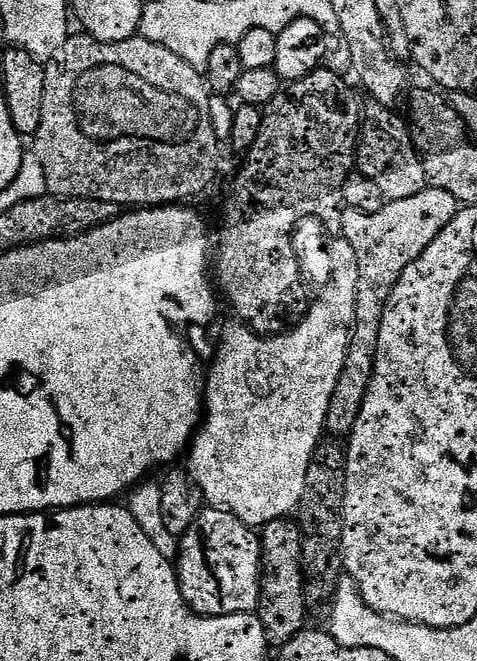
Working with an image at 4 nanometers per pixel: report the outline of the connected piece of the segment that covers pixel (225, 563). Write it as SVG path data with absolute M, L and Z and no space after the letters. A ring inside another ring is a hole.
M203 507L196 516L195 529L201 539L214 542L208 546L209 562L217 581L218 600L197 601L195 611L202 616L226 616L255 613L259 609L261 569L261 537L255 529L242 523L234 514L216 508ZM224 538L224 544L218 542ZM225 550L226 553L223 552Z

